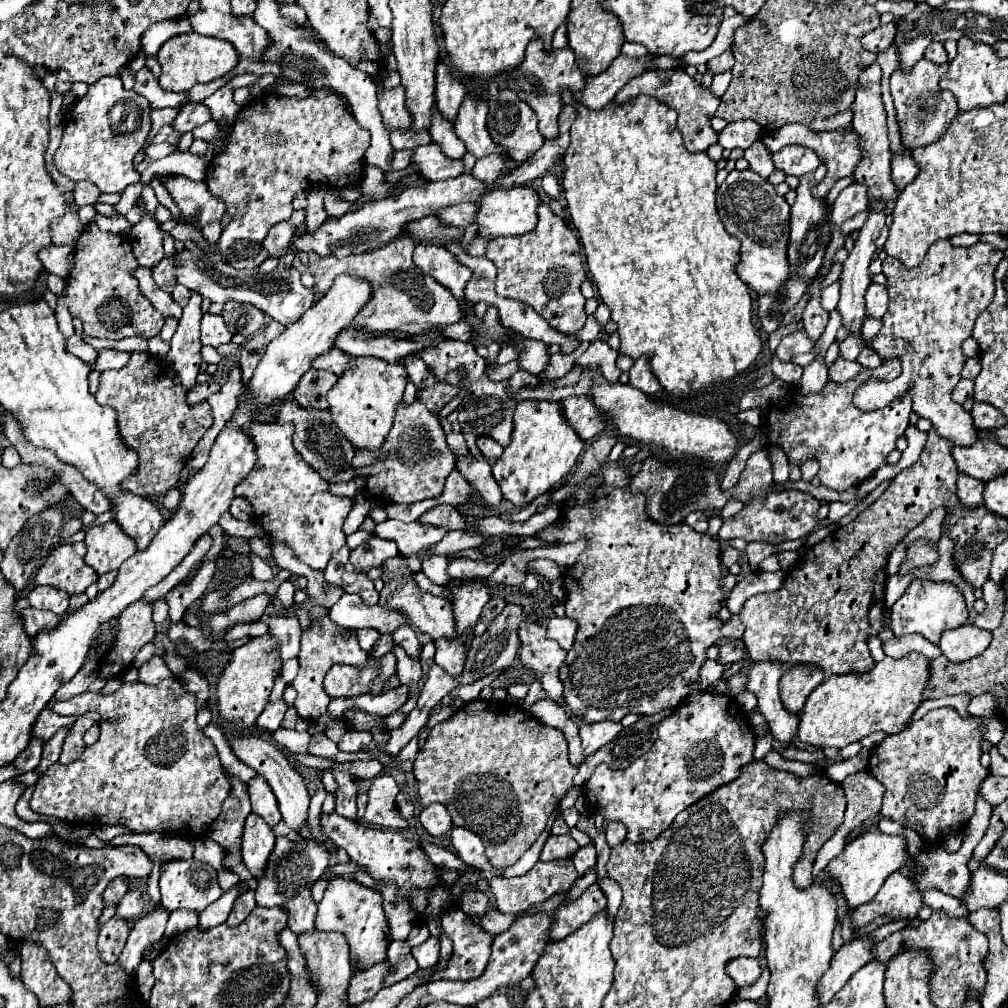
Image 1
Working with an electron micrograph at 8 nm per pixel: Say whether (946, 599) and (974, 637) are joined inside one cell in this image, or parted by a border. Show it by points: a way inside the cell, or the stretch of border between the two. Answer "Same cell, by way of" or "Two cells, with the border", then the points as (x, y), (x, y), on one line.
Two cells, with the border (938, 645), (941, 636), (947, 630), (957, 629), (959, 628), (959, 626), (964, 626), (968, 623)

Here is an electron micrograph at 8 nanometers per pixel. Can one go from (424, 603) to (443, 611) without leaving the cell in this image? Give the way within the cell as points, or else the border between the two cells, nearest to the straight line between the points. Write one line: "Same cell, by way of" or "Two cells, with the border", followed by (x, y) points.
Same cell, by way of (444, 613)

